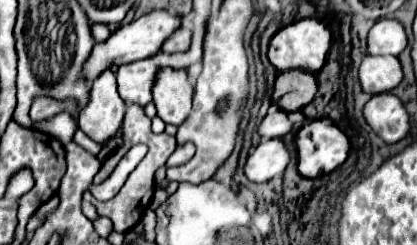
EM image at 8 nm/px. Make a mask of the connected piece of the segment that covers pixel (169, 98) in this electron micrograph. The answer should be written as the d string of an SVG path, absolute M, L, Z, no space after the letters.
M160 71L156 89L152 89L158 109L158 116L152 119L152 131L156 134L164 132L165 123L176 127L182 125L192 109L192 93L192 83L188 81L186 71Z

